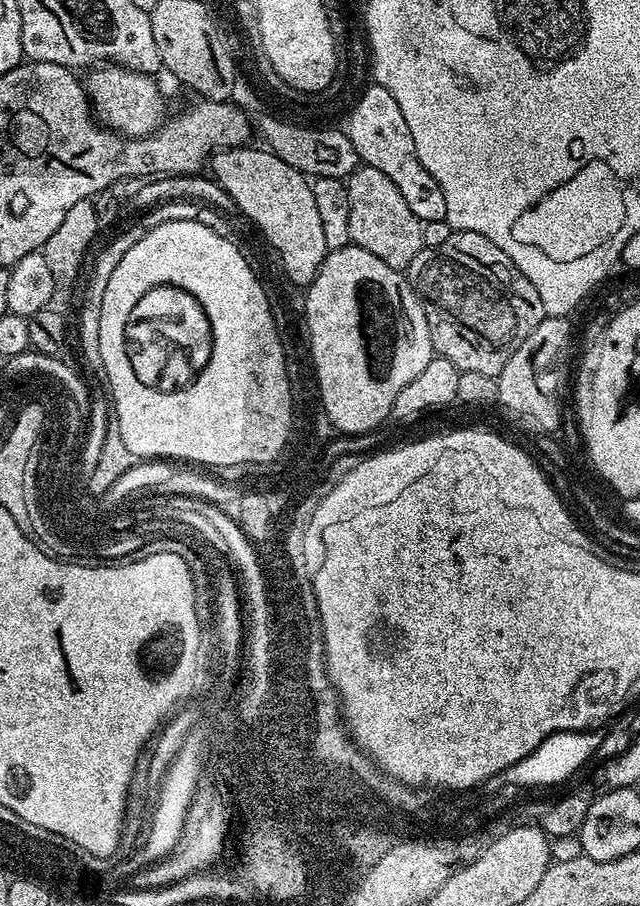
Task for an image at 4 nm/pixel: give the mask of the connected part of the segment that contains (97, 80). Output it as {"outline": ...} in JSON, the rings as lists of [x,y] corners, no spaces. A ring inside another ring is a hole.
{"outline":[[[96,66],[88,74],[86,91],[93,113],[103,127],[119,132],[125,138],[148,136],[156,131],[161,119],[160,96],[152,81],[155,79],[149,73],[133,72],[130,68],[119,66]]]}

